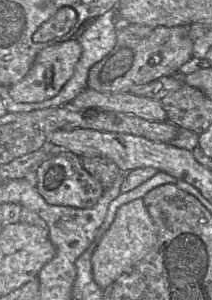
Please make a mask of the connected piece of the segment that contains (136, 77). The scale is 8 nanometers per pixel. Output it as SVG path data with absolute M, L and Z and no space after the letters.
M129 24L117 32L113 50L90 70L87 88L102 93L125 93L163 76L172 76L193 57L189 26L144 26Z

